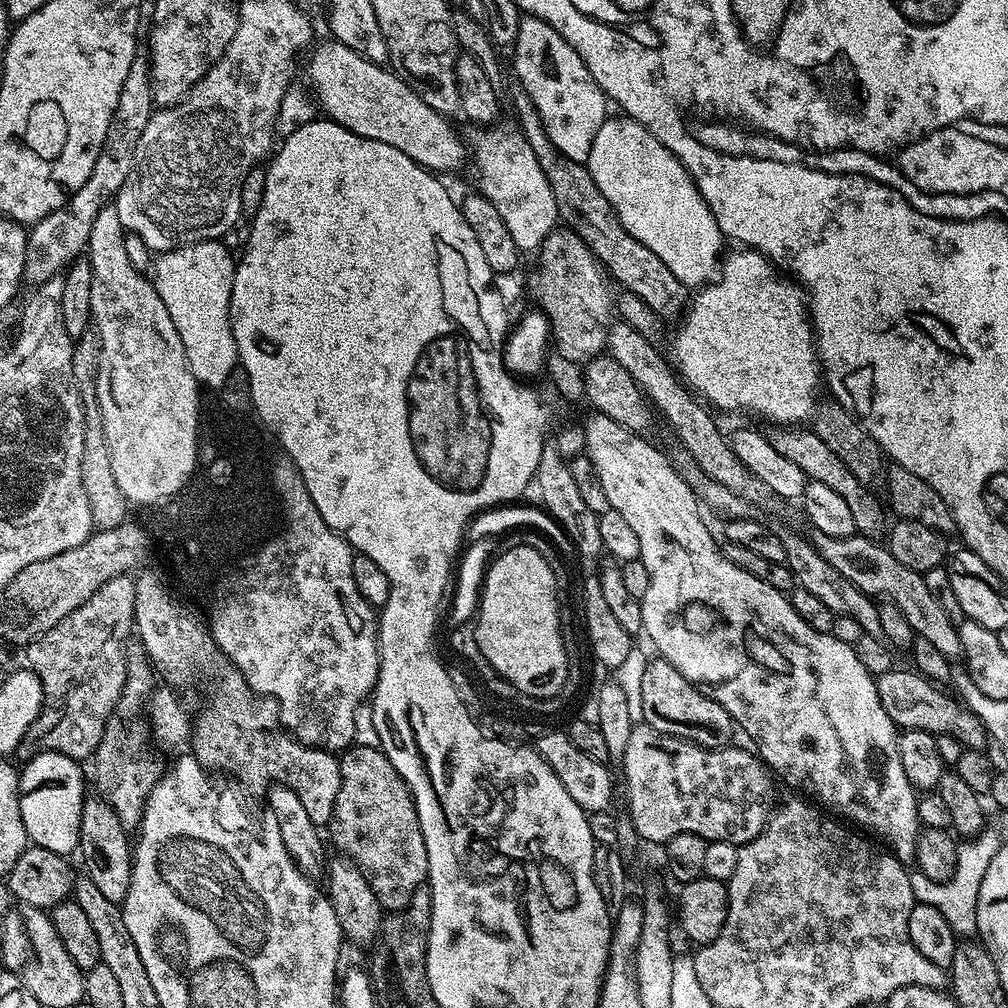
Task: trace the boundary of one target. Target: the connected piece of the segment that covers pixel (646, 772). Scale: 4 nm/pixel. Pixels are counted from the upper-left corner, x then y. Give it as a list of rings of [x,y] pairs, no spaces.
[[[637,723],[626,746],[622,771],[628,786],[628,812],[641,841],[648,843],[649,840],[660,846],[679,832],[698,834],[707,841],[730,842],[737,846],[754,839],[766,827],[774,811],[777,781],[772,769],[755,751],[747,752],[736,747],[703,748],[701,744],[691,744],[677,736],[662,734],[649,724]]]

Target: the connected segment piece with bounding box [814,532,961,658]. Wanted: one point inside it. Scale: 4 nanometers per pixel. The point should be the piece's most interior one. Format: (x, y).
(866, 563)

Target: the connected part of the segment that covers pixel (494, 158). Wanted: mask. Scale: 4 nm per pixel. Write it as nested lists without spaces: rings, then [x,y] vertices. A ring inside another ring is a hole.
[[[488,126],[476,136],[472,144],[472,160],[476,163],[476,180],[478,190],[490,202],[494,202],[494,210],[506,222],[510,235],[514,237],[514,246],[518,246],[521,253],[532,254],[539,249],[542,241],[547,238],[557,227],[558,217],[556,214],[556,203],[554,202],[554,190],[550,190],[550,182],[546,182],[546,174],[538,166],[538,158],[534,158],[534,150],[526,142],[526,138],[519,131],[511,132],[508,128],[496,128]]]

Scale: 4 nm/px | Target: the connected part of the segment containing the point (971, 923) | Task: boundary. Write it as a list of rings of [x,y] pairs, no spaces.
[[[985,830],[979,836],[961,843],[958,847],[958,862],[954,874],[946,882],[939,884],[930,878],[926,878],[919,870],[910,875],[912,895],[917,901],[926,906],[934,906],[946,922],[956,931],[957,937],[972,938],[977,935],[976,911],[978,910],[978,890],[982,886],[982,878],[986,878],[986,870],[994,858],[998,847],[998,840],[991,831]]]

